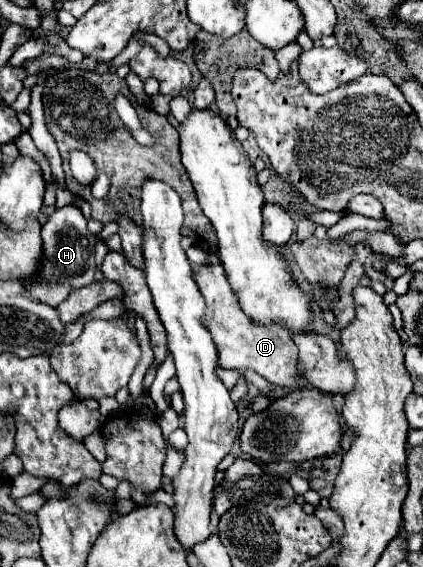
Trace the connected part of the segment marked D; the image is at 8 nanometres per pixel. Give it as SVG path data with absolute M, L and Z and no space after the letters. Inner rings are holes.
M208 263L194 271L194 281L206 301L204 323L218 347L218 363L224 369L252 369L262 375L272 385L296 389L298 381L298 349L288 335L288 329L282 323L260 325L252 321L242 309L240 303L226 279L222 263Z

